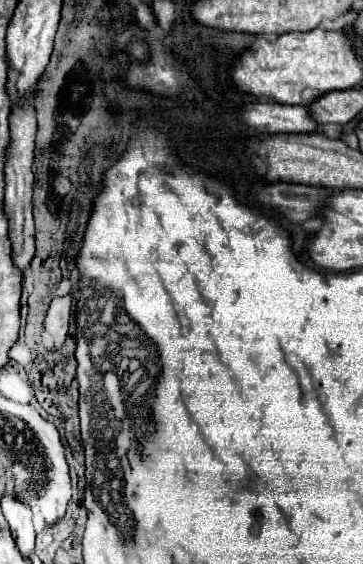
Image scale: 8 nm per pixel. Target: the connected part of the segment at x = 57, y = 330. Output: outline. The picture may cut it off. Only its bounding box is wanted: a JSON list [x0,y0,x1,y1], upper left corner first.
[44,296,72,350]

